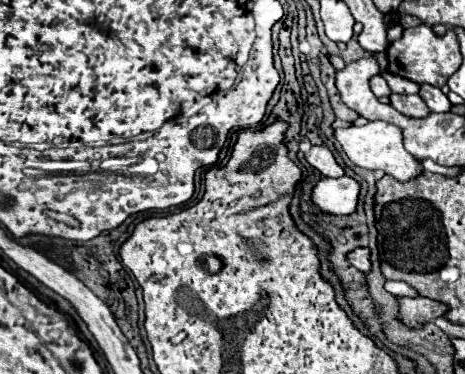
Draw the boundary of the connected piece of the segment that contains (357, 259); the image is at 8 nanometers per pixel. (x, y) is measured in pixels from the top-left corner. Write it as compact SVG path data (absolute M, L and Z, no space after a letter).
M356 248L356 250L352 250L348 254L348 262L352 266L356 266L358 270L362 270L364 274L368 274L370 268L372 268L372 264L370 264L370 248Z

